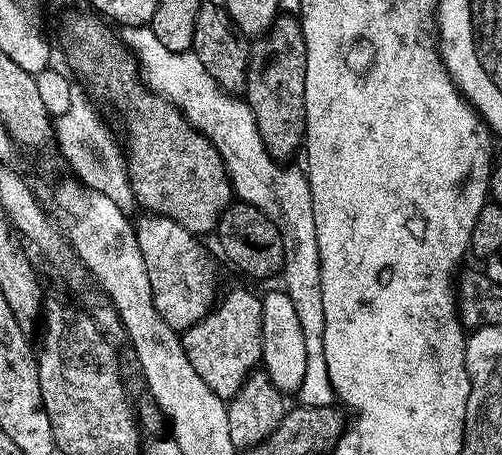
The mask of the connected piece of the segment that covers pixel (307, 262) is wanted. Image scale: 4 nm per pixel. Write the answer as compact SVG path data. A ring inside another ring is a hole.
M150 25L128 26L122 31L121 41L131 51L139 65L139 73L149 90L160 94L162 98L174 104L180 110L187 123L194 130L200 130L215 146L223 158L227 176L231 180L234 197L240 203L255 206L264 213L280 230L284 240L284 266L281 273L282 289L287 291L289 300L297 307L297 316L301 319L301 329L305 331L305 380L301 380L298 401L304 406L329 406L336 401L335 390L329 380L329 368L325 364L323 333L325 332L325 312L321 308L321 276L319 275L319 253L317 252L317 224L313 220L313 196L307 183L307 175L302 169L282 170L280 163L272 158L257 132L257 120L251 111L251 105L239 96L225 96L224 90L205 72L205 64L191 50L169 52L157 36L153 36Z

